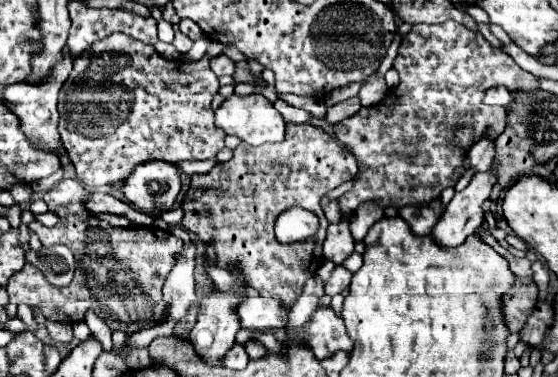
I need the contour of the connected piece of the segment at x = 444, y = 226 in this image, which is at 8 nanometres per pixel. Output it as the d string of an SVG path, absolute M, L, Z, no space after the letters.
M476 173L470 185L454 195L454 199L444 207L444 213L440 215L434 229L430 231L438 245L442 245L444 249L458 247L462 245L462 241L466 241L468 235L478 231L478 227L484 223L484 213L480 207L490 197L494 183L494 173Z

